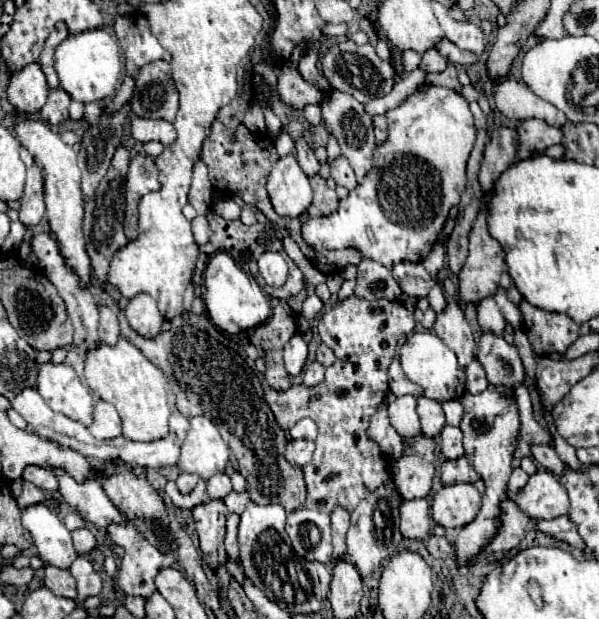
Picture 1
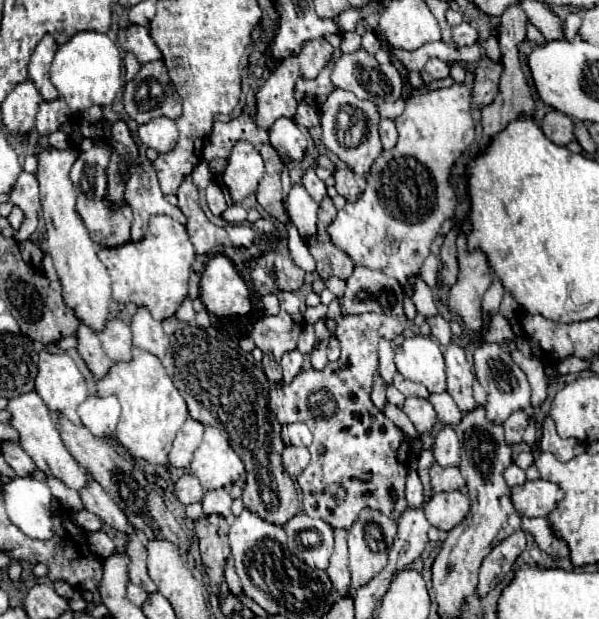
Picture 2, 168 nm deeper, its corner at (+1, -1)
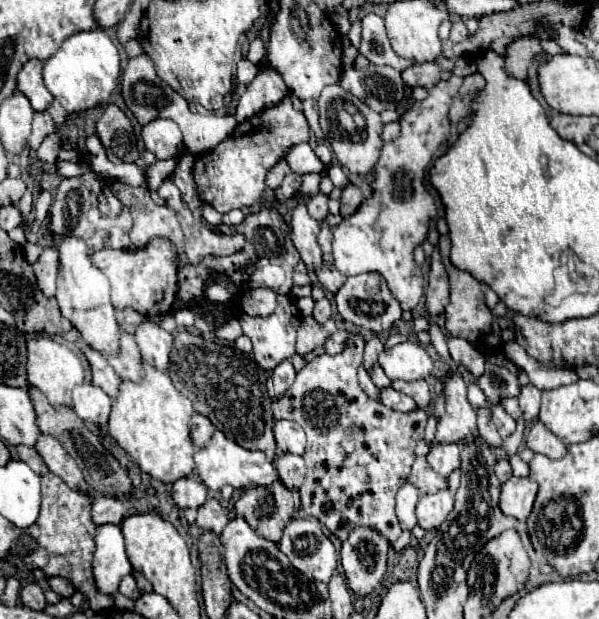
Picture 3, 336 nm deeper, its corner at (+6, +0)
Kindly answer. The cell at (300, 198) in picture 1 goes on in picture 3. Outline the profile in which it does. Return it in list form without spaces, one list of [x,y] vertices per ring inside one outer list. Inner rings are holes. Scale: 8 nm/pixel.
[[[299,203],[293,211],[293,221],[291,221],[291,237],[293,243],[301,255],[301,261],[307,265],[307,269],[319,269],[323,265],[321,257],[321,247],[317,243],[319,235],[319,223],[309,217],[307,207]]]

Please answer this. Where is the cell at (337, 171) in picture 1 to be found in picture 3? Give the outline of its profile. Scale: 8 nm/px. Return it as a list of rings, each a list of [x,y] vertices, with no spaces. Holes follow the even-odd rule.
[[[347,185],[343,189],[343,195],[341,195],[341,217],[353,215],[361,203],[363,203],[361,189],[355,185]]]

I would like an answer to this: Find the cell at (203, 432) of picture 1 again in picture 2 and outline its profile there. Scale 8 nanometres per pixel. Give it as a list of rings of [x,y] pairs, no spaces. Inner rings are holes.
[[[206,426],[202,444],[194,452],[190,472],[198,476],[204,490],[226,488],[244,474],[244,464],[230,448],[222,430]]]

